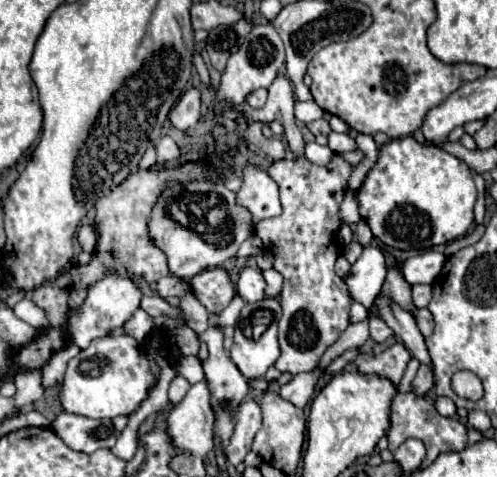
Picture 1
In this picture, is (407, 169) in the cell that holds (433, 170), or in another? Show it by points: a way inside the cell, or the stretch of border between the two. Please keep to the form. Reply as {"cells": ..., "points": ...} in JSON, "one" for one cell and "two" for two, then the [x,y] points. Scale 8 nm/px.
{"cells":"one","points":[[420,170]]}

